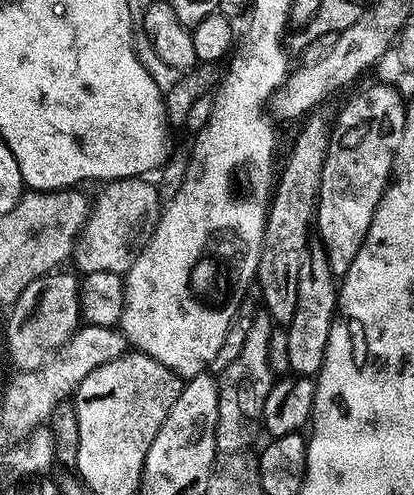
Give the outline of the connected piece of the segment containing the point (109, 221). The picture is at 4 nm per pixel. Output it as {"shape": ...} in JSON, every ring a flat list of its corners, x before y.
{"shape":[[124,177,108,182,89,211,87,223,81,228,81,236,73,251,72,260,82,274,119,273,126,274,135,259,151,239,161,217,163,200,158,186,145,177]]}

